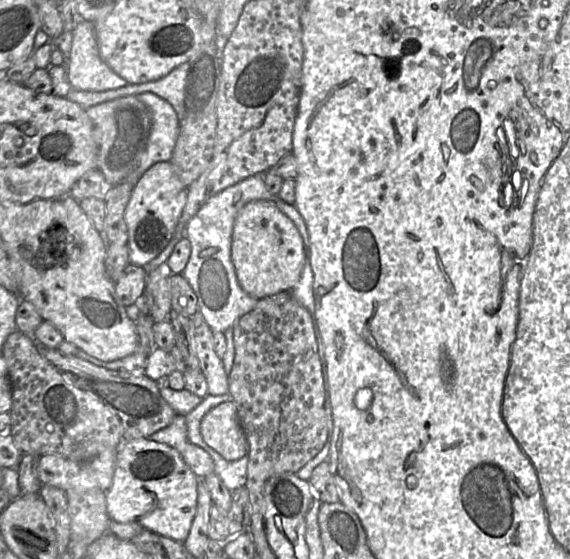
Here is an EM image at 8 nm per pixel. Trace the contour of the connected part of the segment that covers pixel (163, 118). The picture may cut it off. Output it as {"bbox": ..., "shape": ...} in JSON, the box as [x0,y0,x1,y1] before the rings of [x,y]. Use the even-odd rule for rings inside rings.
{"bbox":[124,92,179,185],"shape":[[[153,92],[140,93],[137,97],[150,111],[151,128],[139,165],[124,180],[133,185],[153,164],[170,161],[179,135],[179,119],[169,102]]]}

